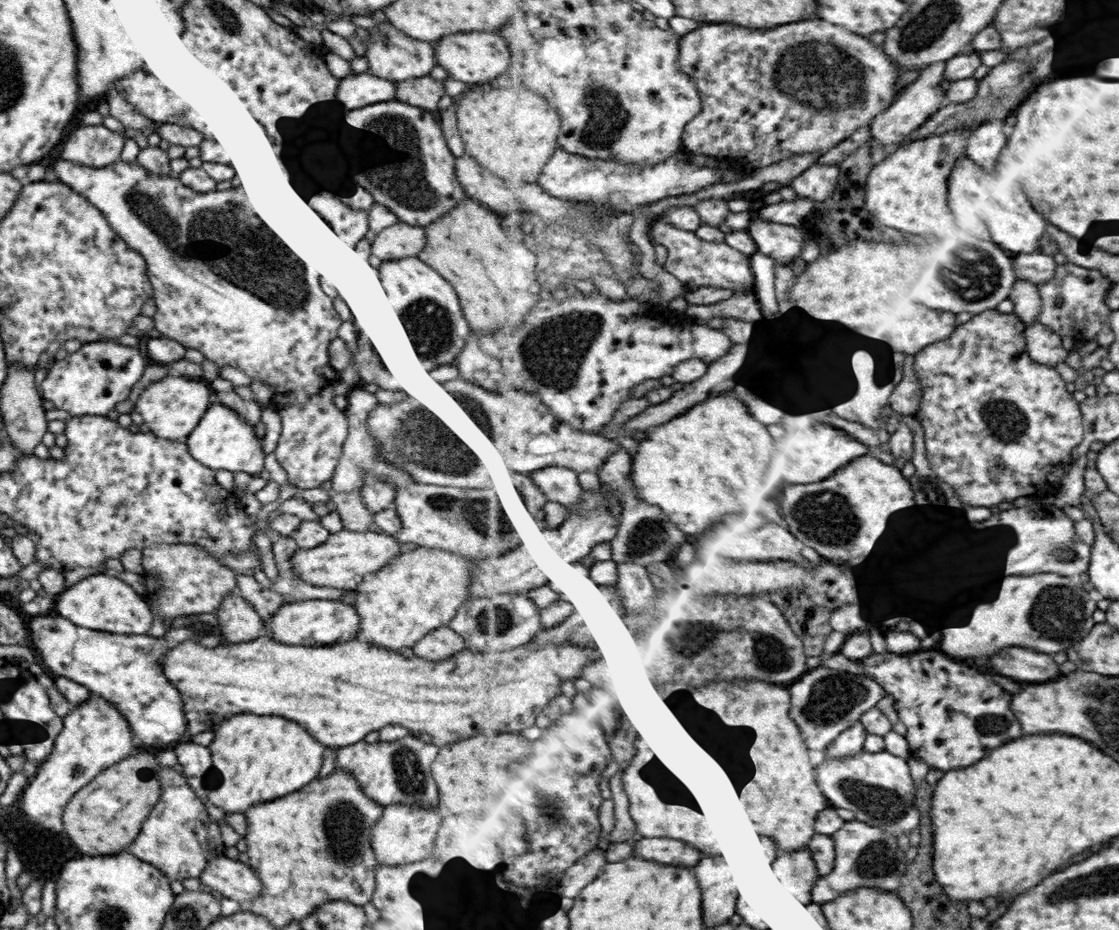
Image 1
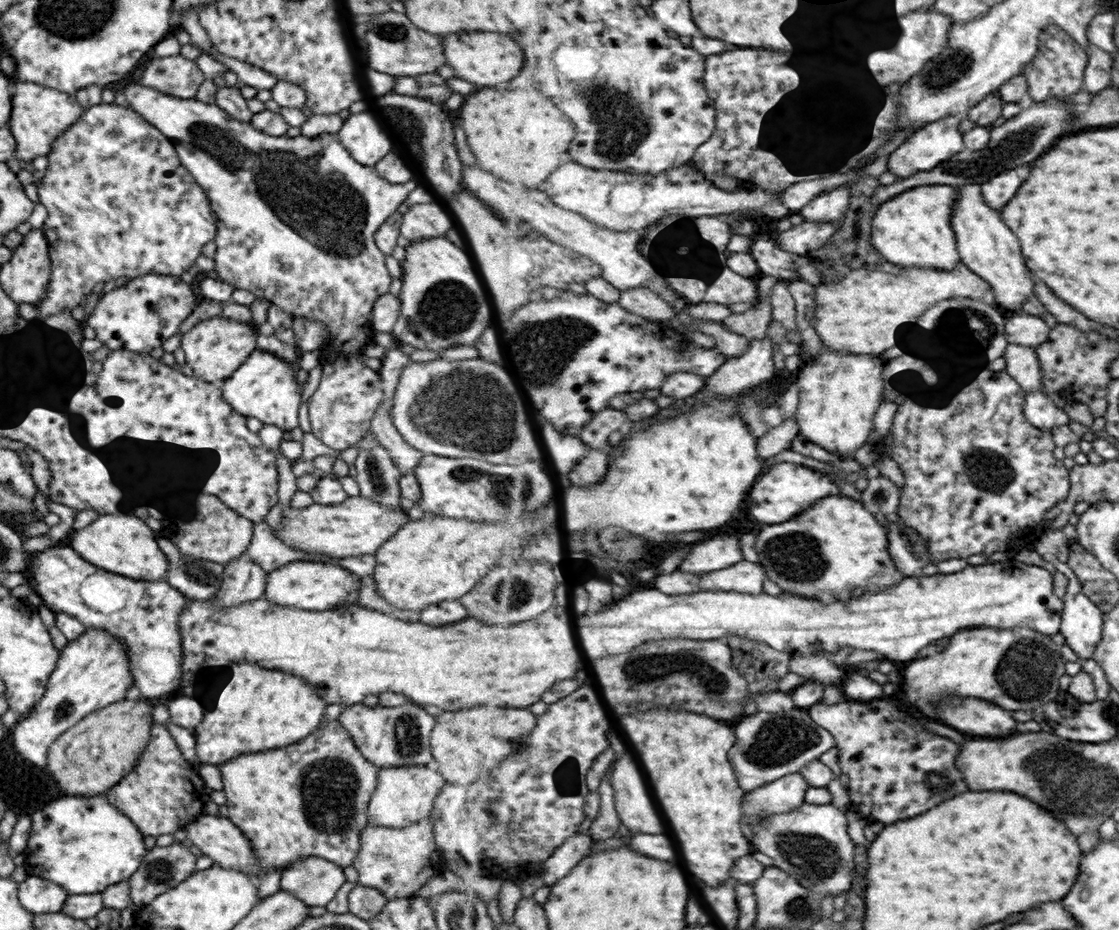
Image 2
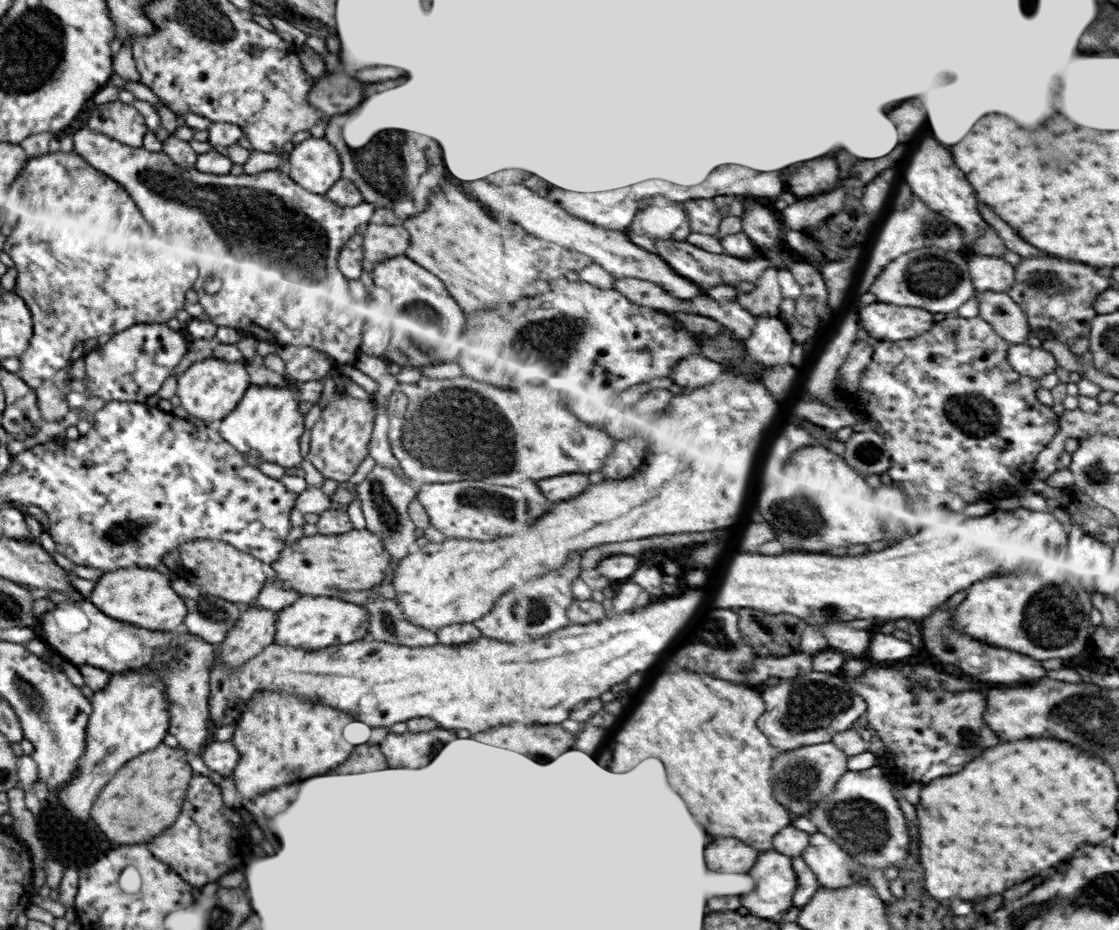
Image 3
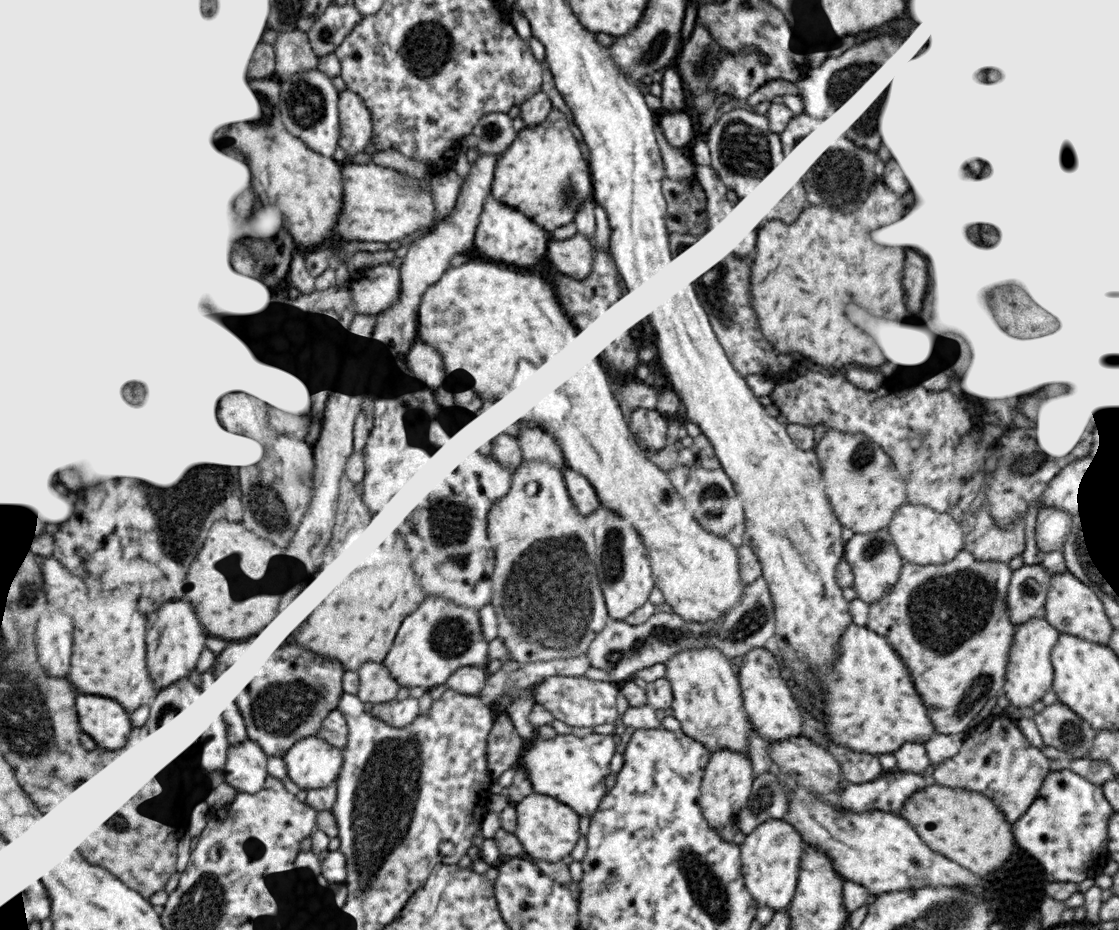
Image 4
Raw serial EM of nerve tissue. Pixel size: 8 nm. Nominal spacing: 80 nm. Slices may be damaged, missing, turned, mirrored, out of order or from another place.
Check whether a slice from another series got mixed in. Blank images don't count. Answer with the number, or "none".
none

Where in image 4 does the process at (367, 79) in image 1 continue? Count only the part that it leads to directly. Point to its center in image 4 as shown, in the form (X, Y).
(247, 769)

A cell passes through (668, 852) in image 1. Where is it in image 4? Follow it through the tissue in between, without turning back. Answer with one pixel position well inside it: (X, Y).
(913, 280)

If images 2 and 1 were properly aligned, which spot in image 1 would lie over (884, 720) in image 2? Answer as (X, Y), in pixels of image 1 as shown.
(929, 671)

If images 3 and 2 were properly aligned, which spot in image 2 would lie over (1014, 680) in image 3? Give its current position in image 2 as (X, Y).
(984, 727)

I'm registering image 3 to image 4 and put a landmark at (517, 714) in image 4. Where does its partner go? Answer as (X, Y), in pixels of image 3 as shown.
(337, 378)

